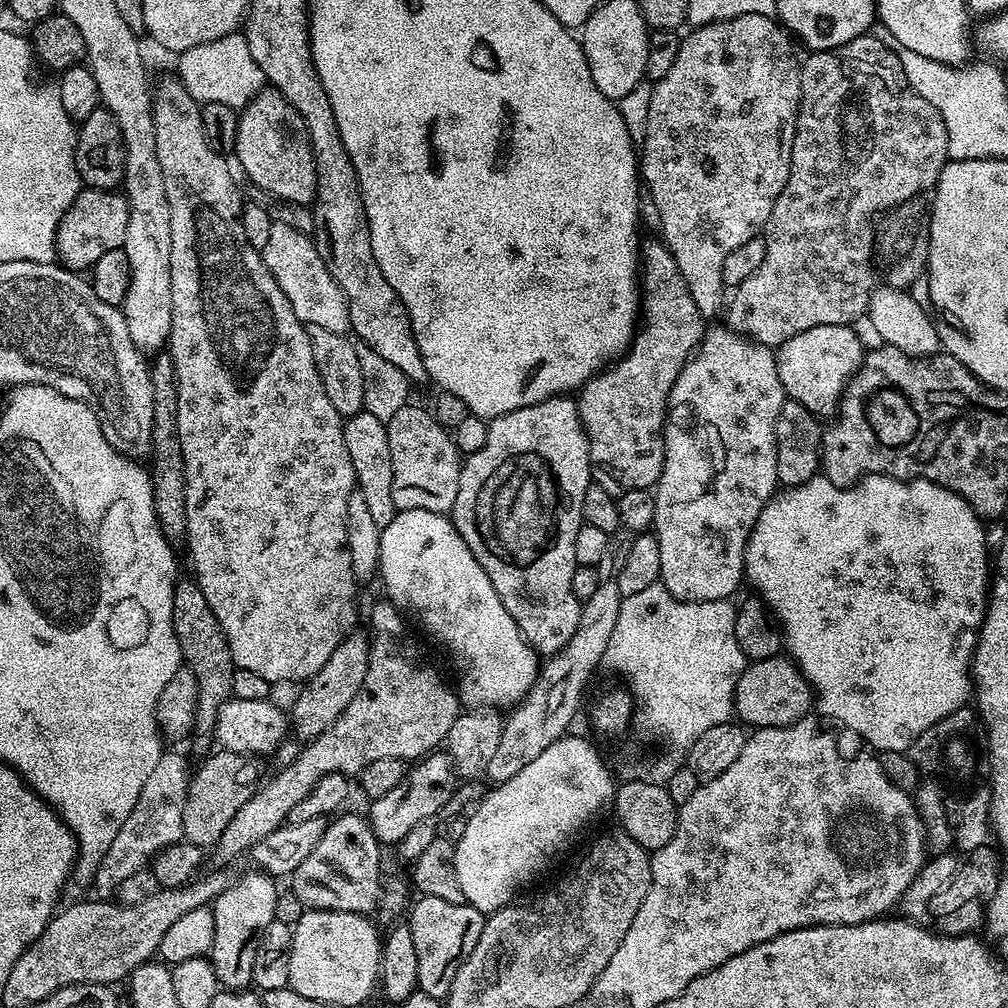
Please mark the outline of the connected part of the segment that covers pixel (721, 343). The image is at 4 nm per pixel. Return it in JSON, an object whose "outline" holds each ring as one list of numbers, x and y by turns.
{"outline":[[727,326,721,328,709,327,705,331,699,348,696,349,688,365,678,374,674,386,668,395,668,409,664,415,664,469,660,481,656,483,654,495,656,497,656,523,654,535,658,542,658,550,662,554,662,570,660,580,670,594,679,600,693,600,694,602,710,602,711,600,727,600,735,597,736,587,744,580,744,547,748,544,748,536,756,526,758,514,767,506,768,501,778,491,776,471,776,420,784,405,786,395,782,382,779,381,776,369,776,357,773,349,766,344,757,344,756,341,733,332]]}

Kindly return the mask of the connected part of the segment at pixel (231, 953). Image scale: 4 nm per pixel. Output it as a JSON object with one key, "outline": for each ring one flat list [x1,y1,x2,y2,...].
{"outline":[[263,870,251,871,252,872,246,873,245,876,241,878,241,880,233,879,231,883,229,883,228,887,225,888,222,895,216,897,216,899,213,900,210,905,212,913,214,914,214,942,212,943,210,959,212,965,214,966,214,974,218,974,218,982,220,983,220,985,228,990,244,990,252,984,252,971,254,970,254,954,258,954,258,942,262,938,262,934,266,930,266,926,270,926,270,922,272,920,275,920,276,918,276,903,278,902,278,898,280,897,278,887,276,888,277,881]]}

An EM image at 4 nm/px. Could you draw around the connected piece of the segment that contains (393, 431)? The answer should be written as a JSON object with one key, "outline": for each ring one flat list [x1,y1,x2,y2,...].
{"outline":[[405,404,394,418,387,420,390,462,394,466,394,506,397,510,430,510,451,513,458,494,461,453,457,452,449,429,443,428,427,407]]}

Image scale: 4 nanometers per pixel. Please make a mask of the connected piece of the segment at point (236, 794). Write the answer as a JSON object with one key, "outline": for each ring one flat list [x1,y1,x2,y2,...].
{"outline":[[216,750,216,753,191,773,188,781,188,794,185,810,182,813,183,839,189,844,196,844,205,850,210,846,219,845,226,826,242,806,246,806,248,799,256,793,261,783,261,761,257,757,244,756,241,752,226,752]]}

